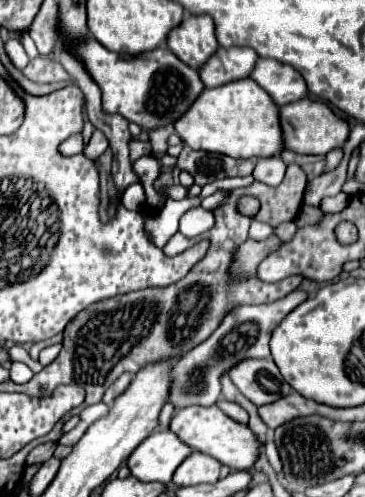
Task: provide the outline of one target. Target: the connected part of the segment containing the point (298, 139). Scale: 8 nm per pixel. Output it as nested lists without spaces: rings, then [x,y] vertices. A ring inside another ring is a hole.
[[[305,98],[297,104],[287,104],[281,110],[281,126],[285,136],[287,150],[295,150],[299,154],[327,154],[329,150],[343,148],[349,138],[349,122],[345,118],[339,118],[325,102]]]

